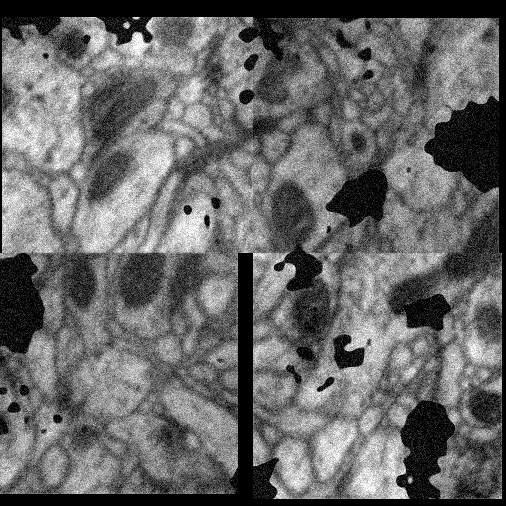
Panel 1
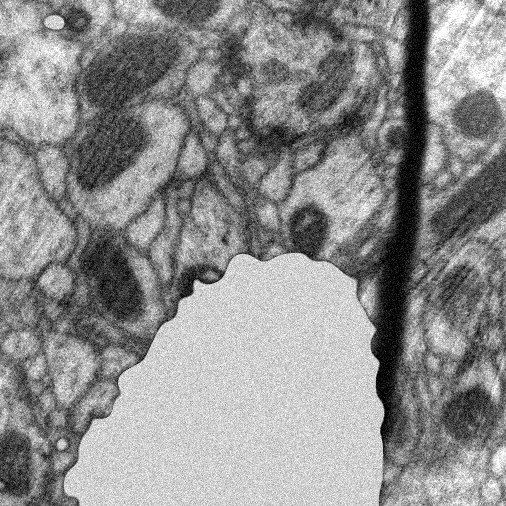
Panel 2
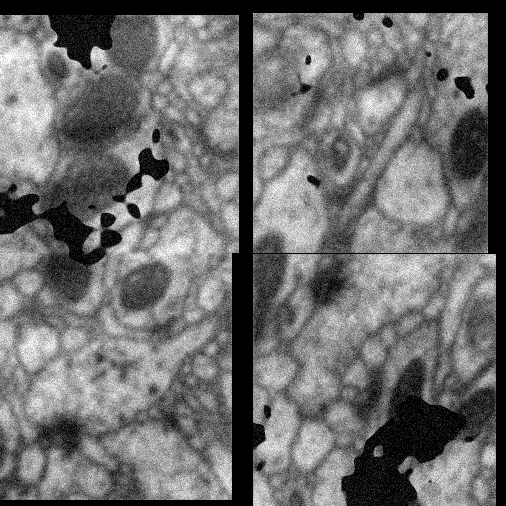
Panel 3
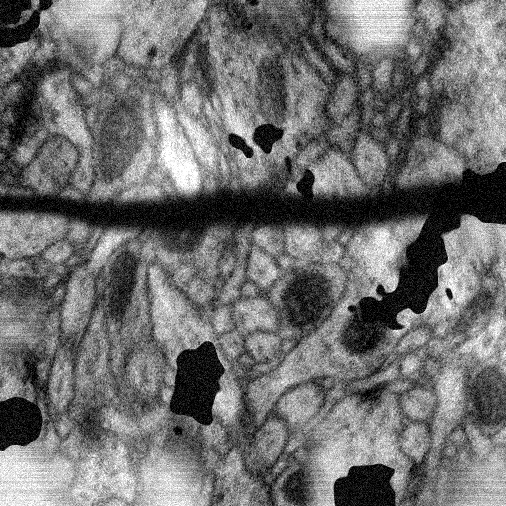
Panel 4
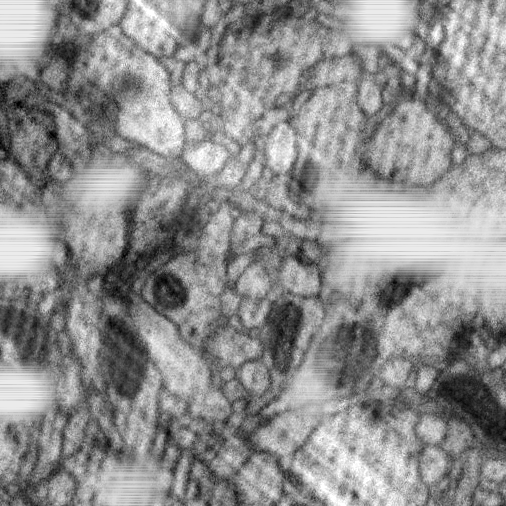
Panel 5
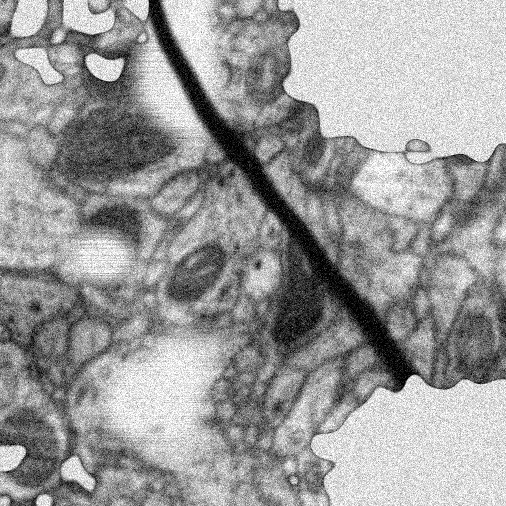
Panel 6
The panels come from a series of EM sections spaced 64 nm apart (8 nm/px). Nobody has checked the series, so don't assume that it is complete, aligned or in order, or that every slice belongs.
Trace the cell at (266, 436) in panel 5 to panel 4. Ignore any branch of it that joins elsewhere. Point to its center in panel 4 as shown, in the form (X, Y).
(300, 406)

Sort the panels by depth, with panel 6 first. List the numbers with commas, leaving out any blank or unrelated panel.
6, 3, 2, 1, 4, 5

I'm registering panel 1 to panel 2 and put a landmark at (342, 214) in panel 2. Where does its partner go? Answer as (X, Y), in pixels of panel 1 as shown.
(321, 213)

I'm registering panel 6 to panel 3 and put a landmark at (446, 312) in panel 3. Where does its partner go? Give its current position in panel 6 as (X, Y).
(437, 322)

